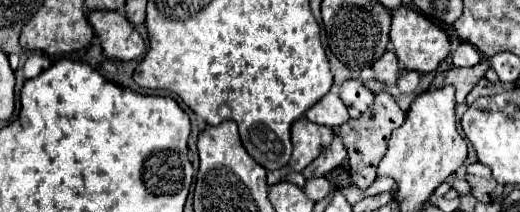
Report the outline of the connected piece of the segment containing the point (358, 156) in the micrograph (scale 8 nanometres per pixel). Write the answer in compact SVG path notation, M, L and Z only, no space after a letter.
M379 93L375 95L375 105L371 105L371 109L367 109L367 113L363 113L363 117L359 119L349 119L345 125L339 127L339 137L343 139L345 147L347 147L347 155L349 155L349 163L351 163L351 183L359 189L369 189L375 181L375 171L377 165L381 161L381 157L387 151L387 141L393 133L393 129L401 127L405 121L405 113L399 109L399 105L395 103L395 99L389 93Z

